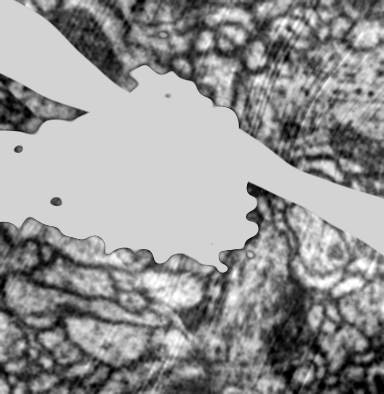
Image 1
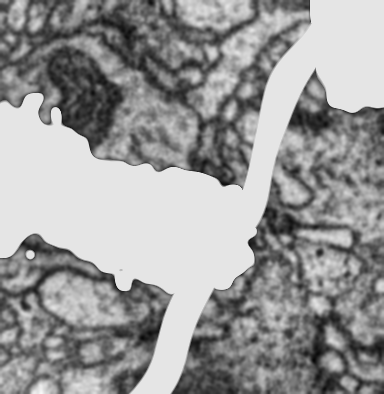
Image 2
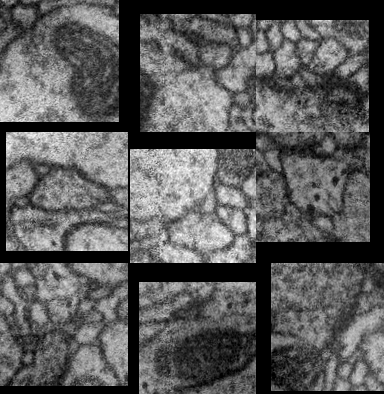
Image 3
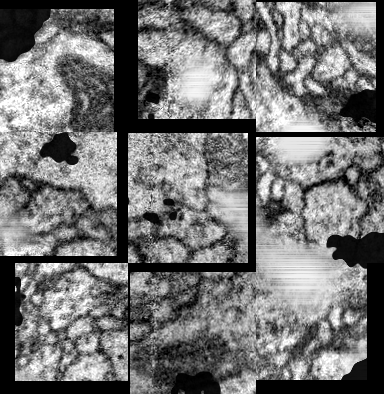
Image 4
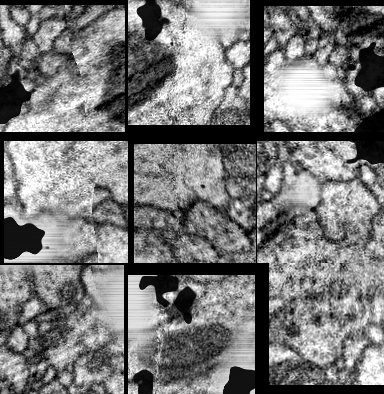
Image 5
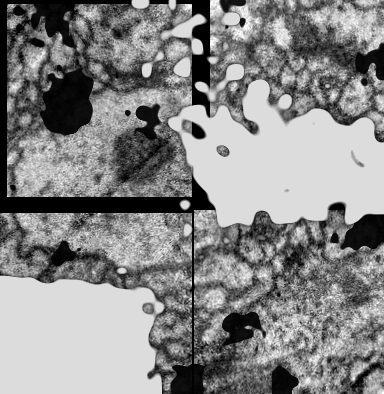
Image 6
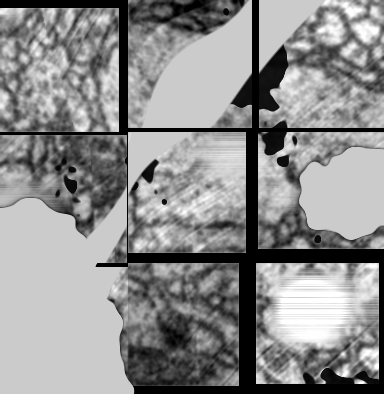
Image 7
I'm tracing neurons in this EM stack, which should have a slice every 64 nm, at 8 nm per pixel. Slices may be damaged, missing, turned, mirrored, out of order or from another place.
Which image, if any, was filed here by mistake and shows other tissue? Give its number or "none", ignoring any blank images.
none

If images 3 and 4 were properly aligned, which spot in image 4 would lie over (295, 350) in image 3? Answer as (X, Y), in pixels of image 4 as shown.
(259, 368)

